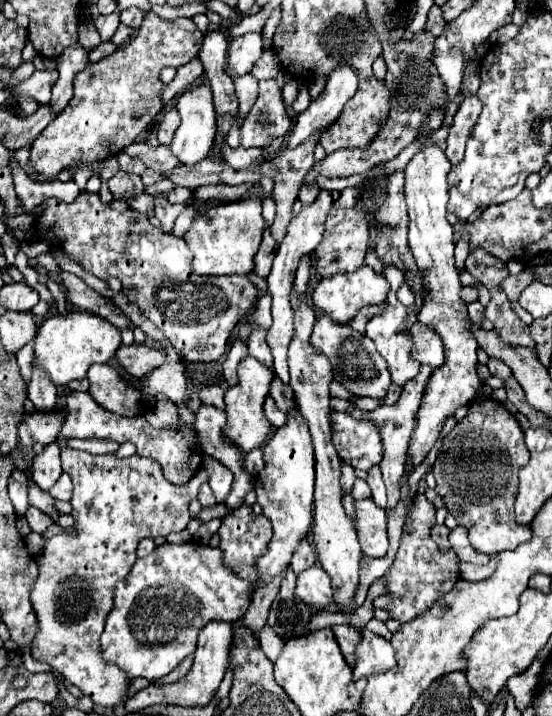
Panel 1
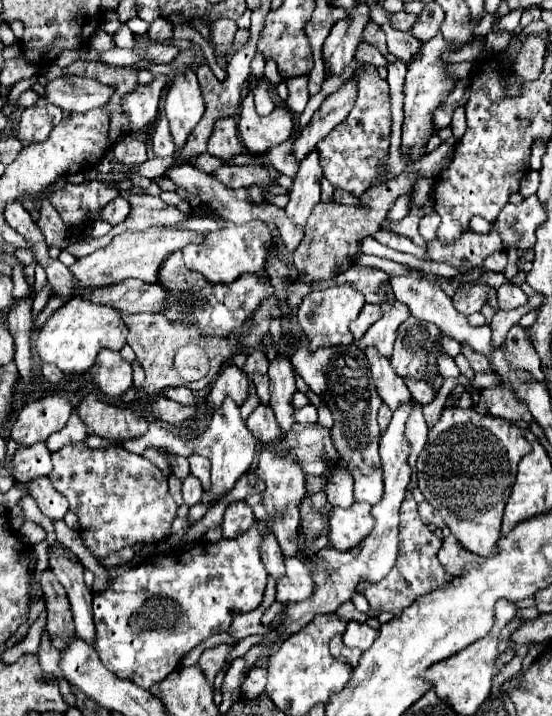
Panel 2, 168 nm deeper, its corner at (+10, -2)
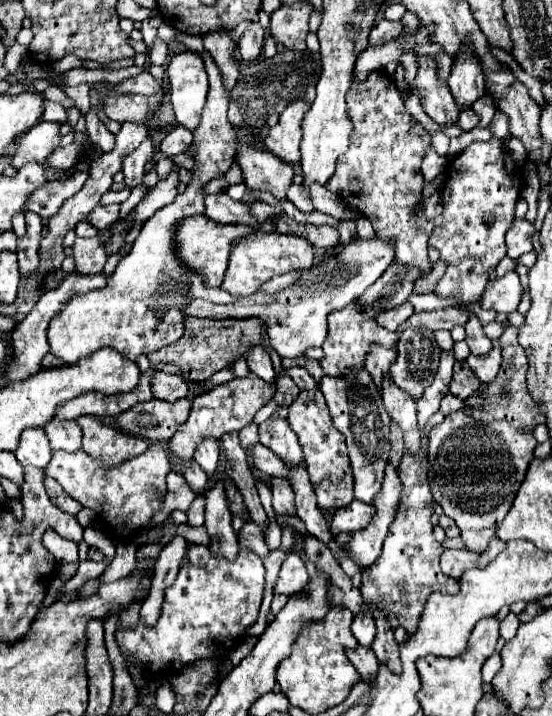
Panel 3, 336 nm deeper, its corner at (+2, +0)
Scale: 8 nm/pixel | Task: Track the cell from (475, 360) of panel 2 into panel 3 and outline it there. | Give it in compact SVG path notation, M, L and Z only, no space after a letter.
M470 312L470 320L466 322L464 328L466 328L466 344L470 346L472 354L482 356L482 354L486 354L486 352L492 350L492 340L484 334L482 324L480 324L480 320L476 318L474 312Z

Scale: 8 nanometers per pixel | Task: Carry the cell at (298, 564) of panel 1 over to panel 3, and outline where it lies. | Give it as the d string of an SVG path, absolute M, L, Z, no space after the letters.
M272 478L270 488L272 488L272 506L276 512L284 512L284 514L296 512L294 492L292 492L286 478Z

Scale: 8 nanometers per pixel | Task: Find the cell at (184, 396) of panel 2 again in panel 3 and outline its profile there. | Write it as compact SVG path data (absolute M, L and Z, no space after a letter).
M158 372L150 384L154 388L154 398L158 400L176 402L190 394L190 384L182 376L174 376L168 372Z

